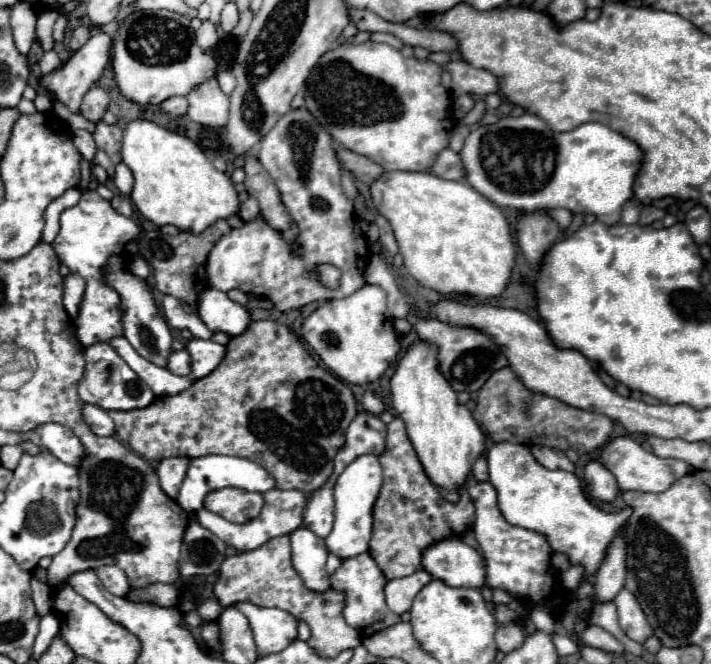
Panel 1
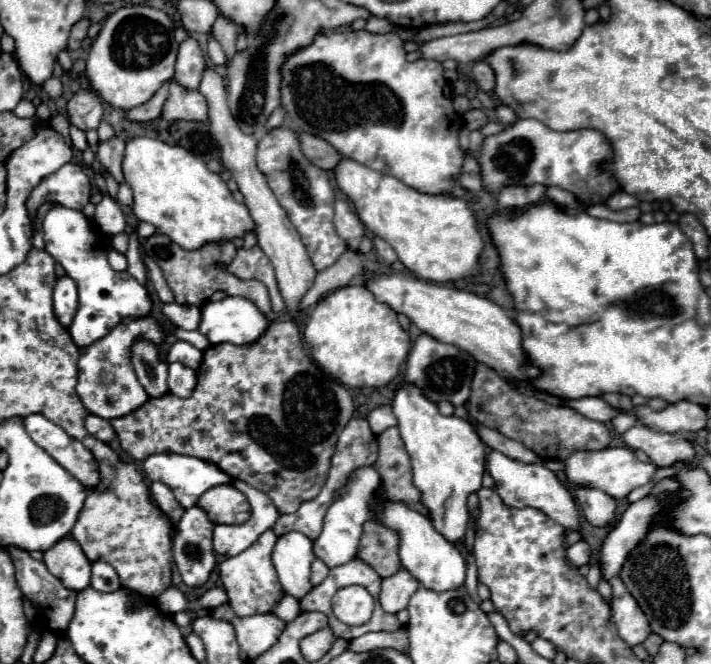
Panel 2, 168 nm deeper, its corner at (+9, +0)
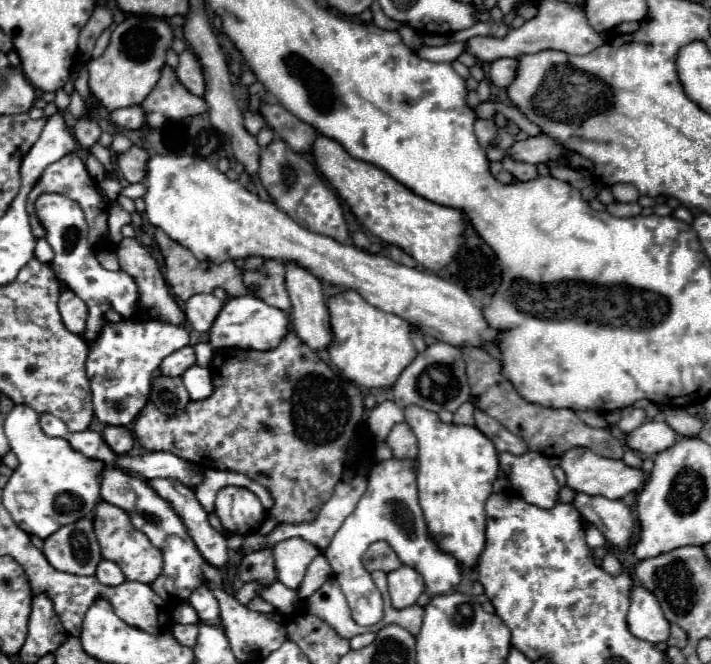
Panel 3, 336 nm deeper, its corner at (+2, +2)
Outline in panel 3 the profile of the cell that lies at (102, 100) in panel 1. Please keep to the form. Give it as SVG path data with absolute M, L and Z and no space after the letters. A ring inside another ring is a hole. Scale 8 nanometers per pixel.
M90 117L90 119L80 119L80 121L76 123L76 127L74 127L74 137L76 137L80 149L86 151L86 153L90 153L90 147L98 143L100 133L102 133L102 131L100 131L100 127L98 127L98 123L96 123L94 117Z

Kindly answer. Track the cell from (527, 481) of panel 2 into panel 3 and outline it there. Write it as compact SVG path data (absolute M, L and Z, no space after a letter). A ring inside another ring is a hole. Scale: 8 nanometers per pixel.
M526 451L524 455L500 453L500 469L528 503L544 509L556 505L560 485L556 483L552 467L544 455L534 451Z

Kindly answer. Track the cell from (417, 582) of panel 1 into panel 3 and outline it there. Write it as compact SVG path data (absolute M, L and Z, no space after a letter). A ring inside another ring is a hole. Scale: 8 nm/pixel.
M402 565L400 569L388 573L388 591L392 597L392 605L396 609L404 609L414 605L424 593L424 579L416 569Z

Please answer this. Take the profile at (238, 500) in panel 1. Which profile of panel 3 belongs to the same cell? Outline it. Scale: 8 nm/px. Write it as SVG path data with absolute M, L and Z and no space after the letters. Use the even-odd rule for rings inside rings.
M224 487L216 497L214 511L228 533L252 535L260 529L260 523L268 517L258 497L244 487ZM246 531L246 533L244 533Z

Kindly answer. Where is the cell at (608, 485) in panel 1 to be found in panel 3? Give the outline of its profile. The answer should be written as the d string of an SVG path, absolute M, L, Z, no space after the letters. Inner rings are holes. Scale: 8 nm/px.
M576 493L572 505L584 521L596 525L610 545L626 551L634 533L634 519L630 523L630 509L622 501L610 501L606 497L590 497Z

